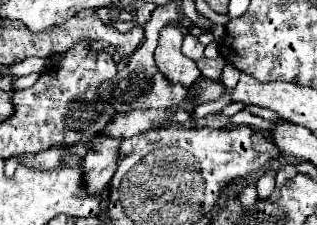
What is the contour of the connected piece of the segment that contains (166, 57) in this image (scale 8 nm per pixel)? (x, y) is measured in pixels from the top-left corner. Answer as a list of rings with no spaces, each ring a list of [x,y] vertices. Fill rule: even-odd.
[[[166,25],[160,31],[160,41],[154,51],[154,59],[156,59],[160,73],[170,83],[184,83],[184,87],[190,87],[200,77],[200,69],[192,59],[182,55],[180,51],[182,39],[184,37],[178,27]]]

